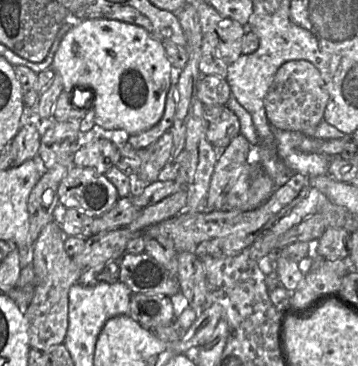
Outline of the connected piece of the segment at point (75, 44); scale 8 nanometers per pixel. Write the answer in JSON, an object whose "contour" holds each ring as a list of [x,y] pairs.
{"contour":[[[111,19],[77,20],[62,38],[52,69],[60,75],[66,93],[76,94],[80,88],[92,92],[92,99],[88,97],[88,109],[95,113],[95,125],[105,130],[123,130],[130,136],[135,135],[155,126],[164,114],[172,64],[163,42],[141,26]]]}

